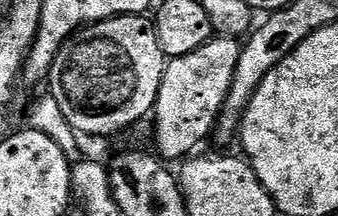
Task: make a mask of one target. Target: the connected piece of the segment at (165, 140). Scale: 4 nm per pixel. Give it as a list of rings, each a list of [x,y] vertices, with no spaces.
[[[217,36],[199,46],[199,50],[172,57],[166,63],[155,109],[158,148],[156,151],[166,161],[180,161],[182,158],[192,157],[200,149],[197,147],[216,129],[225,99],[231,90],[235,66],[239,66],[241,45],[240,39]]]

